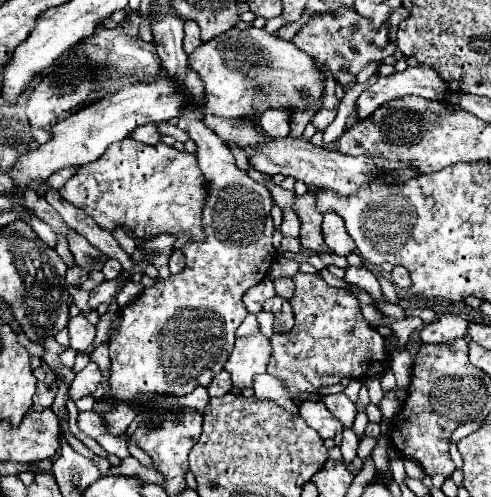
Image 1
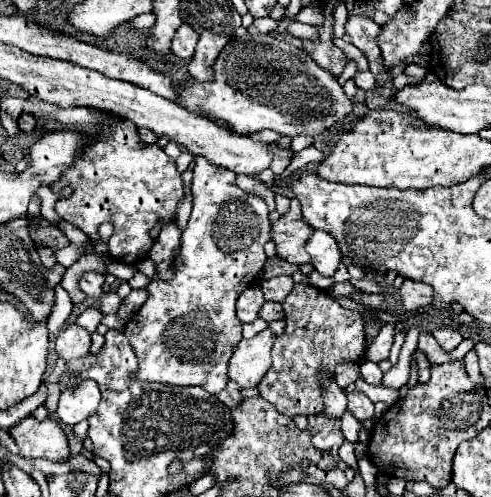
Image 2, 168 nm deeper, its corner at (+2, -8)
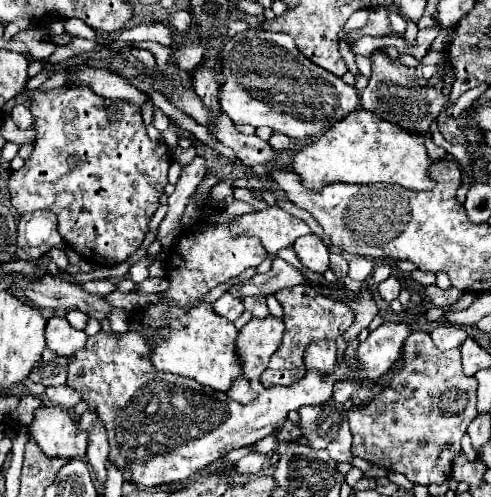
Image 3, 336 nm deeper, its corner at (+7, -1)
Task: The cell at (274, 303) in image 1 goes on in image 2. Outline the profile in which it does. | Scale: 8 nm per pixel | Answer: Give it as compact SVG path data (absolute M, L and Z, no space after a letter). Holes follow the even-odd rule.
M265 302L261 312L259 312L259 318L263 318L265 322L273 322L273 320L281 320L283 318L283 308L279 302Z

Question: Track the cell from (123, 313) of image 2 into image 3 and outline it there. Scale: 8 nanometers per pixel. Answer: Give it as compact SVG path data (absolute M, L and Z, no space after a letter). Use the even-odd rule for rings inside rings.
M156 277L156 279L146 279L142 283L136 285L138 293L160 293L164 289L168 289L168 281L166 277Z

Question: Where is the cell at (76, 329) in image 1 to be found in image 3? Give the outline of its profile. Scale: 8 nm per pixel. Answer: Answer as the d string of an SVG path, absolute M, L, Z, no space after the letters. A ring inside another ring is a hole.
M52 317L46 325L46 345L50 351L62 357L74 357L80 349L84 349L86 333L74 329L66 317Z

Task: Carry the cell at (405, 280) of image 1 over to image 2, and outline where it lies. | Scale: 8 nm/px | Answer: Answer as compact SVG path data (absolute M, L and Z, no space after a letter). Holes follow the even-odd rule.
M405 280L399 292L401 292L401 300L403 300L405 310L417 310L417 308L433 302L433 288L429 288L429 284Z

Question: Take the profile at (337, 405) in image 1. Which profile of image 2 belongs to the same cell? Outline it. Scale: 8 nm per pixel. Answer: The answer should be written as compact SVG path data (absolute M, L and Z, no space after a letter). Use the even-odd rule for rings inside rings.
M321 380L321 390L323 390L323 402L325 402L325 414L331 418L341 418L343 412L347 410L347 398L345 390L337 386L335 380Z

